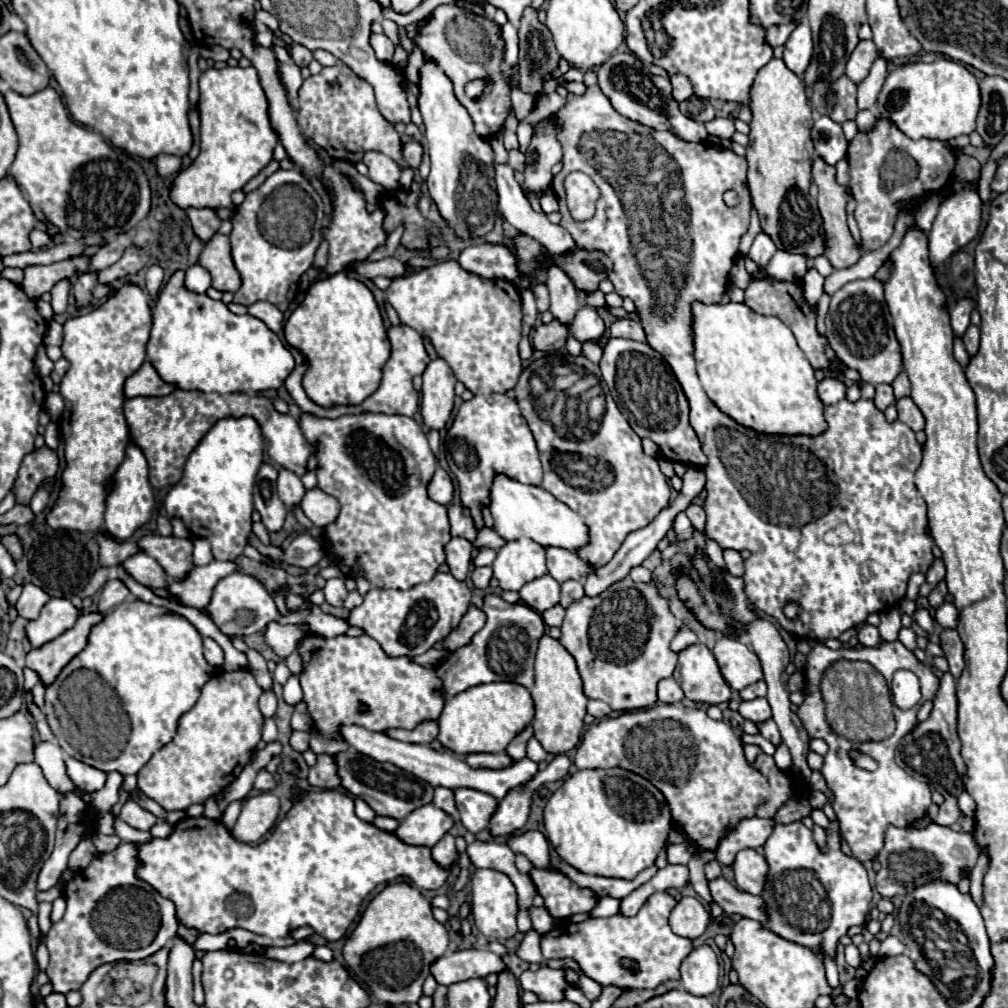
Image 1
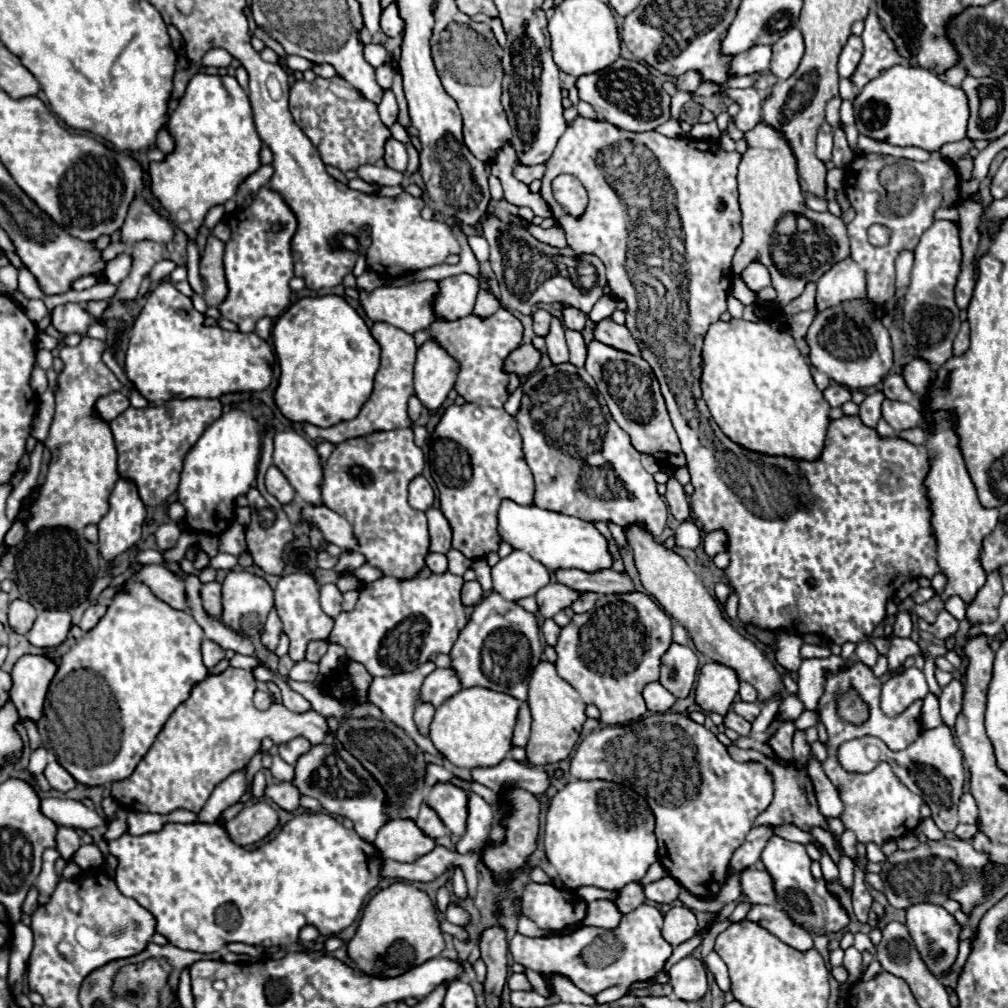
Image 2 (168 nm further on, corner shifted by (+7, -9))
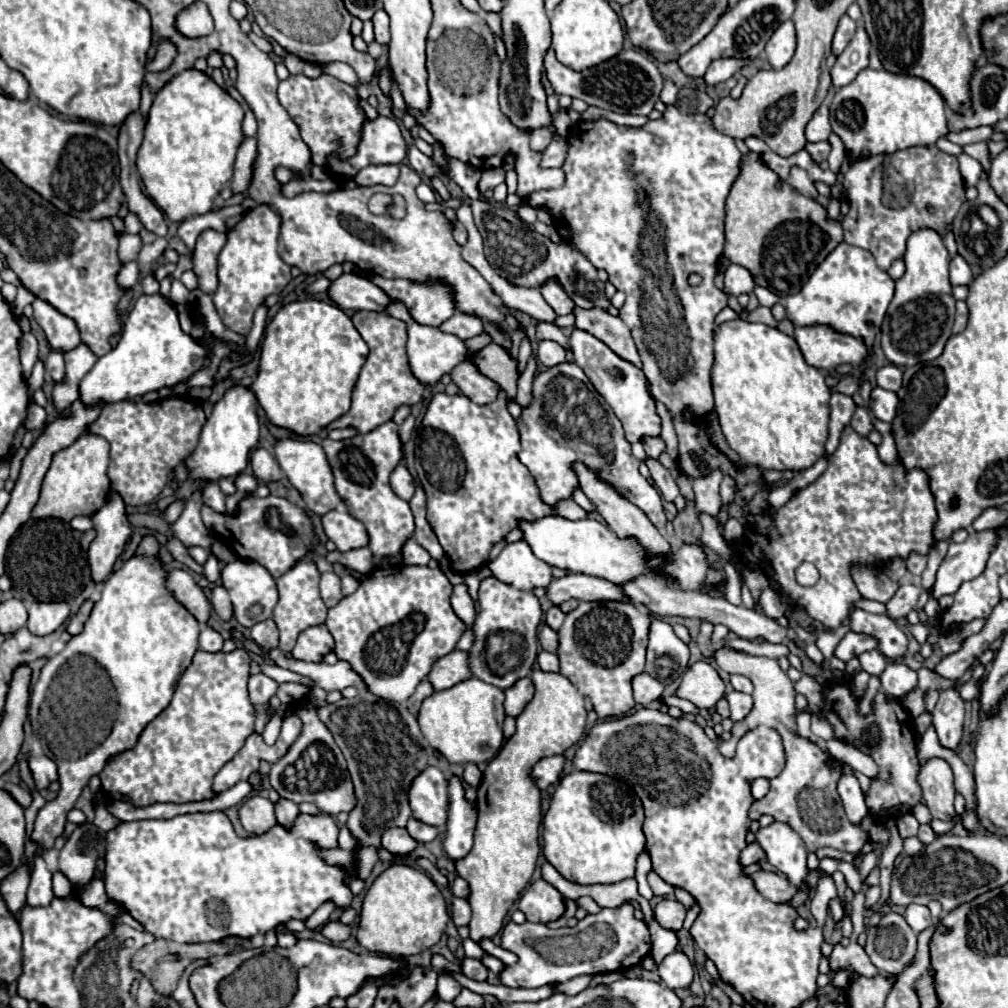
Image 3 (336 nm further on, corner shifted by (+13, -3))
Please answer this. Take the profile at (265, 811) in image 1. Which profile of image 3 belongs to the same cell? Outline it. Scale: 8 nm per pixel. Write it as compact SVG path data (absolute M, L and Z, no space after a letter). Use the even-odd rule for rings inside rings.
M253 794L243 802L239 810L239 820L249 834L265 834L277 824L275 806L263 794Z

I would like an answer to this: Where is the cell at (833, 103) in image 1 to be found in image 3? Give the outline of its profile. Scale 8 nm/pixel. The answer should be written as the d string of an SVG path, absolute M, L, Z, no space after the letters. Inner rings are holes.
M815 142L815 144L811 144L811 148L805 148L805 150L811 154L815 164L821 164L823 160L827 160L831 146L829 146L829 142Z

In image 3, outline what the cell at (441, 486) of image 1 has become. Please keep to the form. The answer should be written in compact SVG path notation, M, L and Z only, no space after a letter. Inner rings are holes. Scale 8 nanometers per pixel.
M397 466L389 478L389 484L393 488L393 492L403 498L403 500L409 500L415 492L415 484L413 484L413 476L409 474L409 470L405 466Z

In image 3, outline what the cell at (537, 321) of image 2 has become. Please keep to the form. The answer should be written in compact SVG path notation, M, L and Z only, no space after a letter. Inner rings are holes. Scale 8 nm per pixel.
M541 322L537 324L537 340L553 340L557 342L559 346L563 346L565 350L569 350L569 338L563 334L563 330L555 324L547 324L547 322Z

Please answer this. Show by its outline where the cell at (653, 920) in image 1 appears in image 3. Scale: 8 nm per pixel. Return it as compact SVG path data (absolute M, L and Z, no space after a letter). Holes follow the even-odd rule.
M629 902L617 908L603 908L599 914L579 920L573 928L549 928L541 922L507 922L501 930L501 948L513 952L517 964L501 970L501 984L509 988L537 988L543 984L561 984L581 974L621 972L639 964L651 952L651 936L647 924L637 920L633 910Z

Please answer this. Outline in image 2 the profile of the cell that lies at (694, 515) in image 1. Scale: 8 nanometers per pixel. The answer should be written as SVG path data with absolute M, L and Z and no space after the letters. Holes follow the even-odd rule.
M669 478L669 482L667 482L665 500L667 500L667 504L669 504L671 514L675 516L675 520L679 520L679 522L689 520L689 502L687 502L683 486L675 478Z

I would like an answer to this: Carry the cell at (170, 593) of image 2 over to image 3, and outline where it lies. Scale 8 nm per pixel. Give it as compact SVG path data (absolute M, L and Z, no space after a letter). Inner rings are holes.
M171 570L167 586L175 594L175 598L199 620L199 624L207 624L211 616L211 602L189 572Z

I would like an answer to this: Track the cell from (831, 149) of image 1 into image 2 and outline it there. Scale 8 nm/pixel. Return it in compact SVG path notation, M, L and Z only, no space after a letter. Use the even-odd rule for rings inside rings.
M825 122L819 126L819 132L817 132L817 156L819 160L829 162L831 152L833 152L833 132L831 132L831 126Z

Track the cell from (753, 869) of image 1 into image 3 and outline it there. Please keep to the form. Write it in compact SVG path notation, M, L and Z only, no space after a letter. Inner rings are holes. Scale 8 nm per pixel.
M763 870L763 872L757 872L757 874L751 874L751 878L755 880L757 890L765 898L769 898L771 902L789 902L797 894L797 888L789 886L789 880L781 874Z

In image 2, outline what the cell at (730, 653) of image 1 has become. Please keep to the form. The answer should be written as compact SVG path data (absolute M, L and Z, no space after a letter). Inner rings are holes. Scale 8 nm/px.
M707 662L699 676L695 698L701 710L705 712L719 712L721 716L727 714L735 696L739 692L739 676L733 668L727 668L719 662Z

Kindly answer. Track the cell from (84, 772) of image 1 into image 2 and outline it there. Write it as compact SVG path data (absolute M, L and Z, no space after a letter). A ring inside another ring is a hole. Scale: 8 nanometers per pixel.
M51 760L45 768L45 778L49 780L51 788L59 790L59 792L69 792L77 786L77 780L57 762L57 760Z

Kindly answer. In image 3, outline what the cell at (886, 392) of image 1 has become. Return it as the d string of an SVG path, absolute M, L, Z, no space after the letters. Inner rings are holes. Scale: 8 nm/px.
M857 408L853 418L851 418L851 428L861 434L861 436L869 436L869 432L873 430L873 420L867 412L867 408Z

